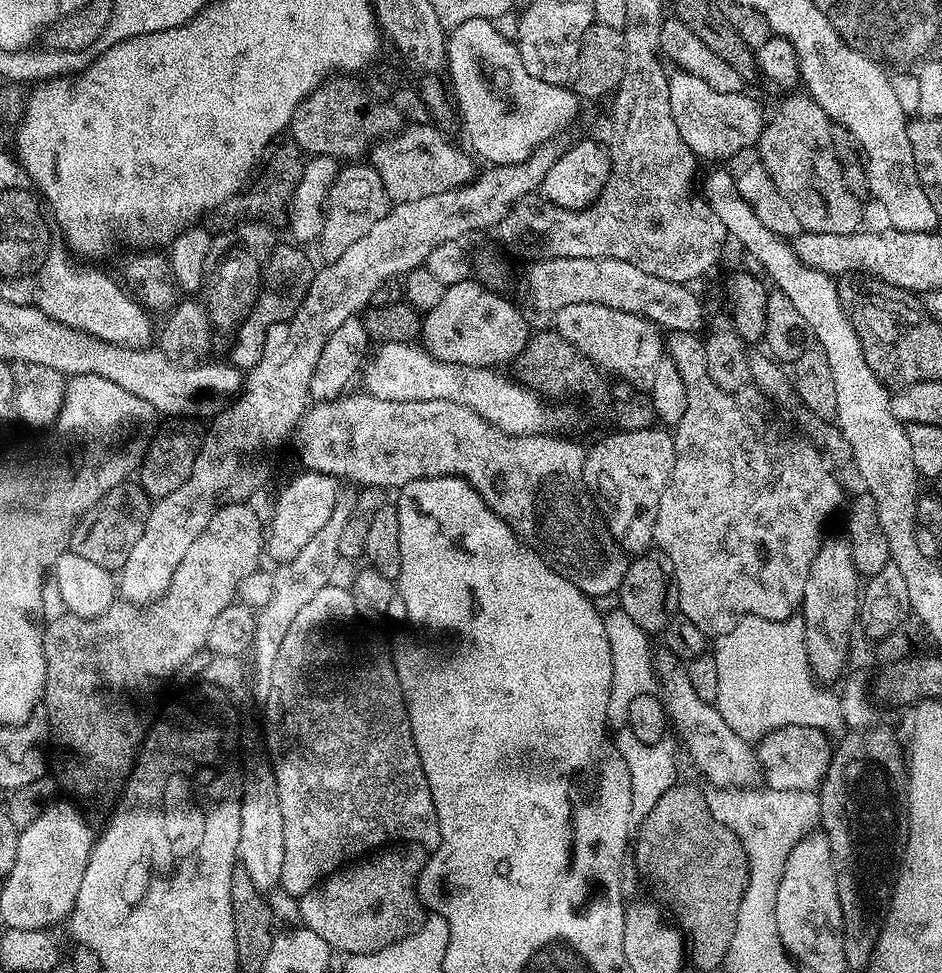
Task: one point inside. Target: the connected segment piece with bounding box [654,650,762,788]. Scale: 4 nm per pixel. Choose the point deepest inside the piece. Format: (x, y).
(730, 761)

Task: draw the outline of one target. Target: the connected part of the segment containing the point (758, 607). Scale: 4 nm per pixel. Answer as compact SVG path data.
M695 331L673 332L667 337L666 352L678 366L678 374L686 385L686 414L674 425L674 470L668 479L666 490L662 490L662 502L658 502L658 522L654 522L654 544L664 552L670 562L674 562L674 574L678 586L679 615L685 616L702 634L709 638L717 638L730 634L740 620L747 616L757 616L770 620L788 620L795 617L800 610L800 603L806 590L806 578L810 578L810 566L818 554L820 545L825 543L824 523L836 512L840 504L840 484L836 476L824 465L820 452L812 444L807 444L796 432L791 432L784 425L782 417L776 413L777 405L763 392L753 391L752 404L748 404L747 395L727 392L716 385L710 378L710 370L706 370L706 350L704 340Z

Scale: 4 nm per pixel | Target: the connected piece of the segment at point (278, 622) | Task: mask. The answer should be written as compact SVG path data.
M342 490L338 494L338 502L334 502L334 514L330 514L326 526L322 526L322 530L318 530L318 534L314 534L314 538L310 538L310 542L306 542L306 546L298 554L294 554L294 558L290 558L275 569L277 572L272 580L272 593L269 594L264 609L261 607L256 614L256 629L250 653L251 671L252 668L256 671L256 676L261 682L271 680L274 661L278 659L278 649L282 647L286 630L290 630L294 617L303 610L306 602L310 602L310 598L314 598L314 594L318 594L318 590L333 583L332 575L335 574L336 567L342 564L338 541L350 513L354 510L355 501L355 491Z

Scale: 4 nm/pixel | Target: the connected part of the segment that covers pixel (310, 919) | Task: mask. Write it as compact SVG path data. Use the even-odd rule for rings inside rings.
M404 844L401 849L401 852L377 851L320 881L299 897L299 923L321 936L333 953L344 952L348 956L377 952L415 932L422 923L416 883L424 868L426 852L419 844Z

